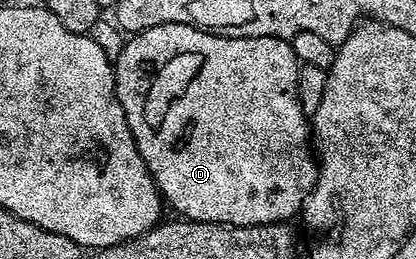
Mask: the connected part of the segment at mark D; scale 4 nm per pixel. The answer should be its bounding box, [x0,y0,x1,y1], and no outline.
[114,24,319,226]

